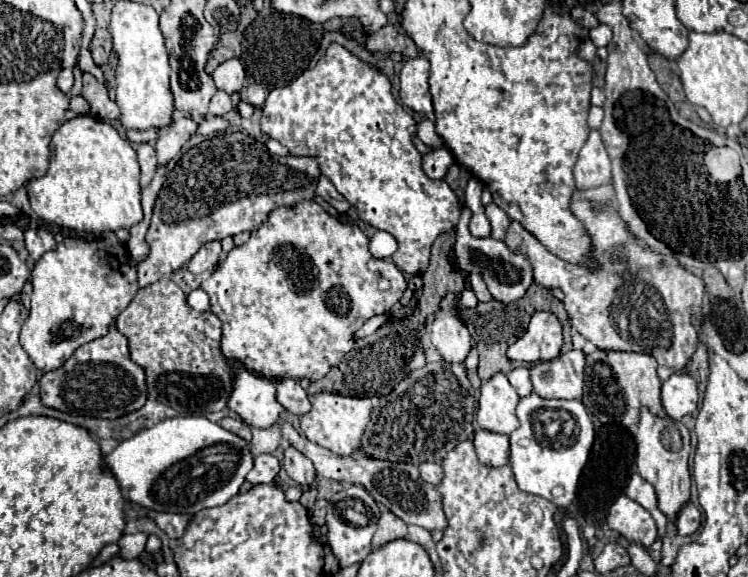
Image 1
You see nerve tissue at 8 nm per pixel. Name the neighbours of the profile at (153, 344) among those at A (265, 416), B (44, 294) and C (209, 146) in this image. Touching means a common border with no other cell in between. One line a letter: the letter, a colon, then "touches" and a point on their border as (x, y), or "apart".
A: touches (232, 387)
B: touches (127, 306)
C: touches (154, 282)

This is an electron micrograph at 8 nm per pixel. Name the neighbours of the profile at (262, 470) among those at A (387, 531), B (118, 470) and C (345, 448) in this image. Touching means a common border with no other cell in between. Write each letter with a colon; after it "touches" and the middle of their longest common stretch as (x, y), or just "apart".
A: apart
B: touches (250, 469)
C: apart

